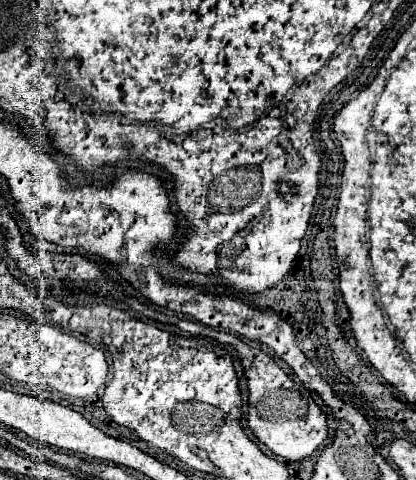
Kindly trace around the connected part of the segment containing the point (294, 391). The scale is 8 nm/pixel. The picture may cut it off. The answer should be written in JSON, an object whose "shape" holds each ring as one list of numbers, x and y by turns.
{"shape":[[176,316,170,318,170,322,176,324,178,328,182,328,184,332,190,332,190,334,206,334,208,338,214,338,214,340,220,340,220,342,226,342,226,344,232,344,238,350,238,354,242,356,242,366,246,368,248,390,250,390,250,396,254,398,254,406,250,406,250,396,248,396,248,416,246,416,248,418,248,426,250,426,250,430,276,456,280,456,286,462,296,462,296,460,304,460,304,458,312,456,320,446,324,446,322,442,328,440,328,420,326,420,326,414,318,408,318,404,312,398,312,394,304,386,300,386,298,380,290,378,284,372,284,368,270,354,266,354,262,350,256,350,256,348,250,348,248,344,244,344,234,334,216,332,212,328,206,328,204,324,198,324,198,322,190,322,190,320,176,318]]}

